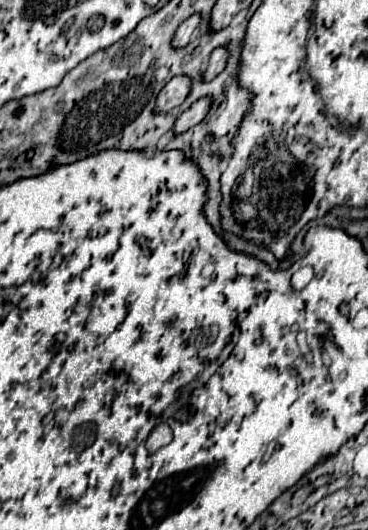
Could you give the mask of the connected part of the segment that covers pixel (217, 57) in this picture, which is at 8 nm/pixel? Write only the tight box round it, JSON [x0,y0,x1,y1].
[201,47,227,81]

